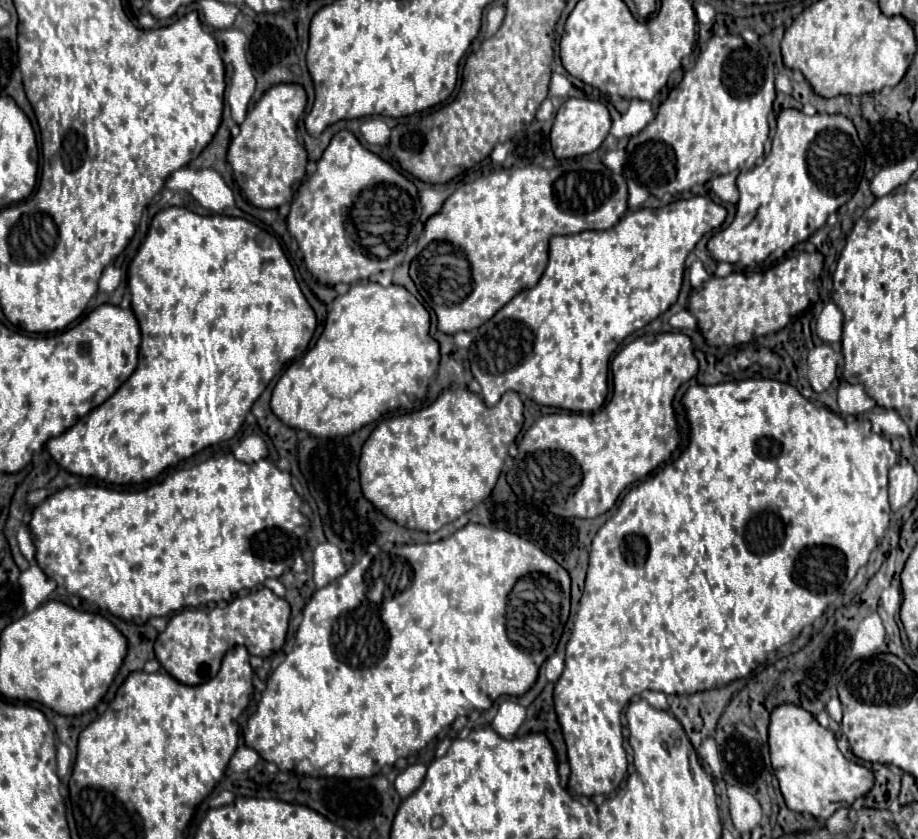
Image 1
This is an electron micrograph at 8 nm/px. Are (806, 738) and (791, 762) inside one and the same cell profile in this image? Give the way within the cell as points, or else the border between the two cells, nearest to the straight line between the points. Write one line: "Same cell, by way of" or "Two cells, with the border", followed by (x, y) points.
Same cell, by way of (791, 752)

